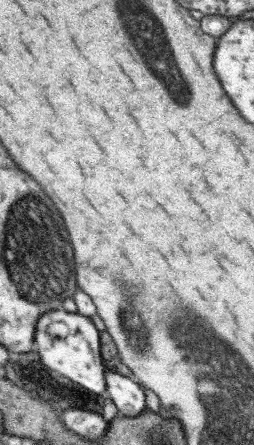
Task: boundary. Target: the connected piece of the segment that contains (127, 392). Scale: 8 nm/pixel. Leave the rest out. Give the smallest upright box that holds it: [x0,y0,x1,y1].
[104,369,146,417]

